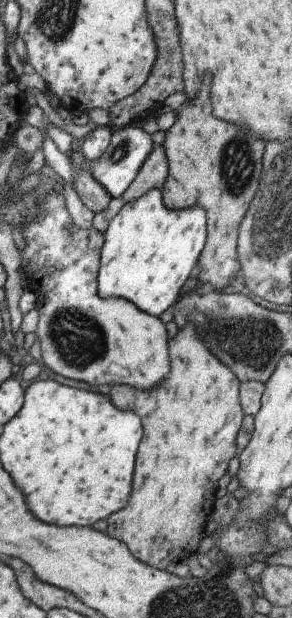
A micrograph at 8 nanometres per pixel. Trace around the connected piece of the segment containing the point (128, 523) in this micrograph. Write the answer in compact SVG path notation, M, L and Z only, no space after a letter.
M186 322L180 331L172 339L168 339L168 359L170 359L170 371L168 371L168 379L164 379L164 383L160 383L160 387L152 387L152 391L136 391L134 387L128 385L114 385L110 387L110 401L120 407L120 409L132 409L142 423L142 439L138 443L138 453L136 453L136 463L134 463L134 483L132 483L132 491L130 491L130 499L126 503L124 509L120 509L118 513L110 515L108 521L108 531L106 535L112 535L114 539L120 539L128 551L132 551L132 555L136 555L136 559L140 559L140 563L148 564L157 570L164 570L170 561L180 561L198 551L199 544L203 541L200 536L200 527L204 527L204 523L208 523L211 517L212 503L214 503L214 483L228 471L226 466L228 461L234 457L236 453L236 433L240 429L240 421L242 421L243 413L238 403L239 380L212 352L204 345L204 342L197 336L194 331L194 325Z

